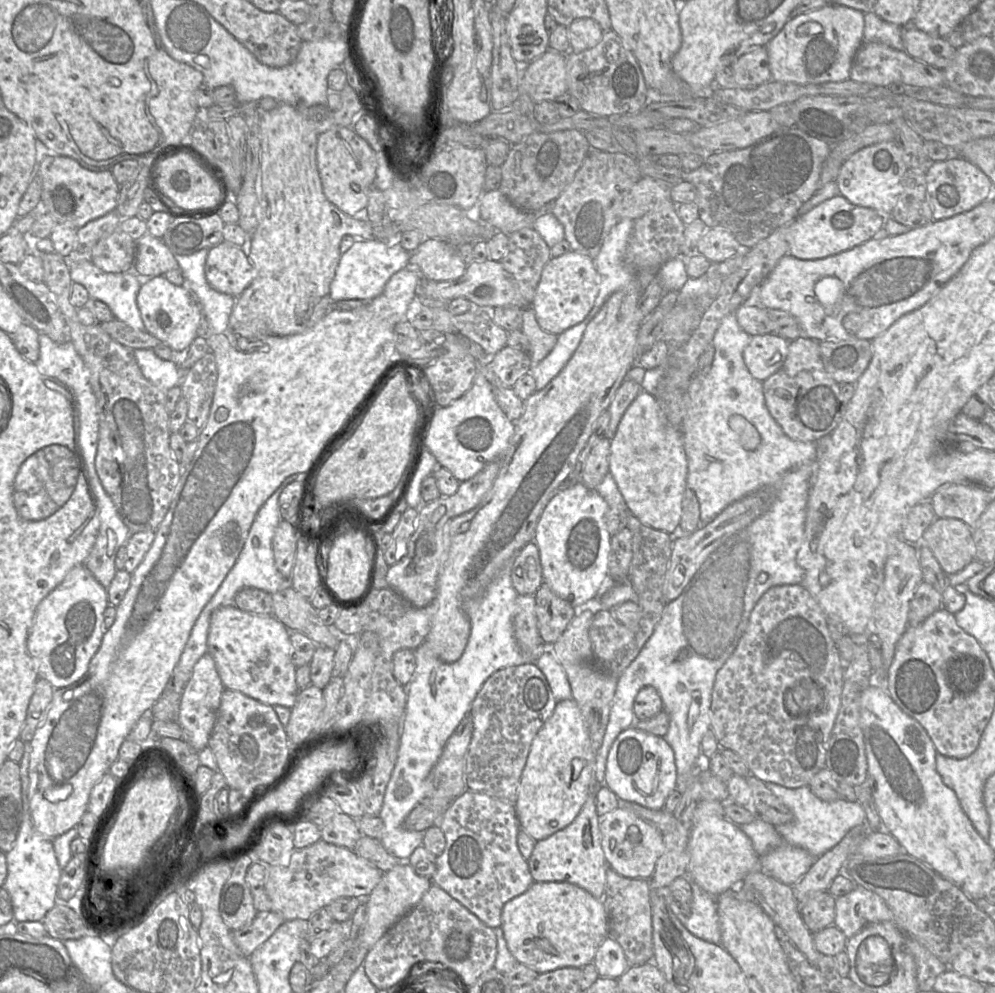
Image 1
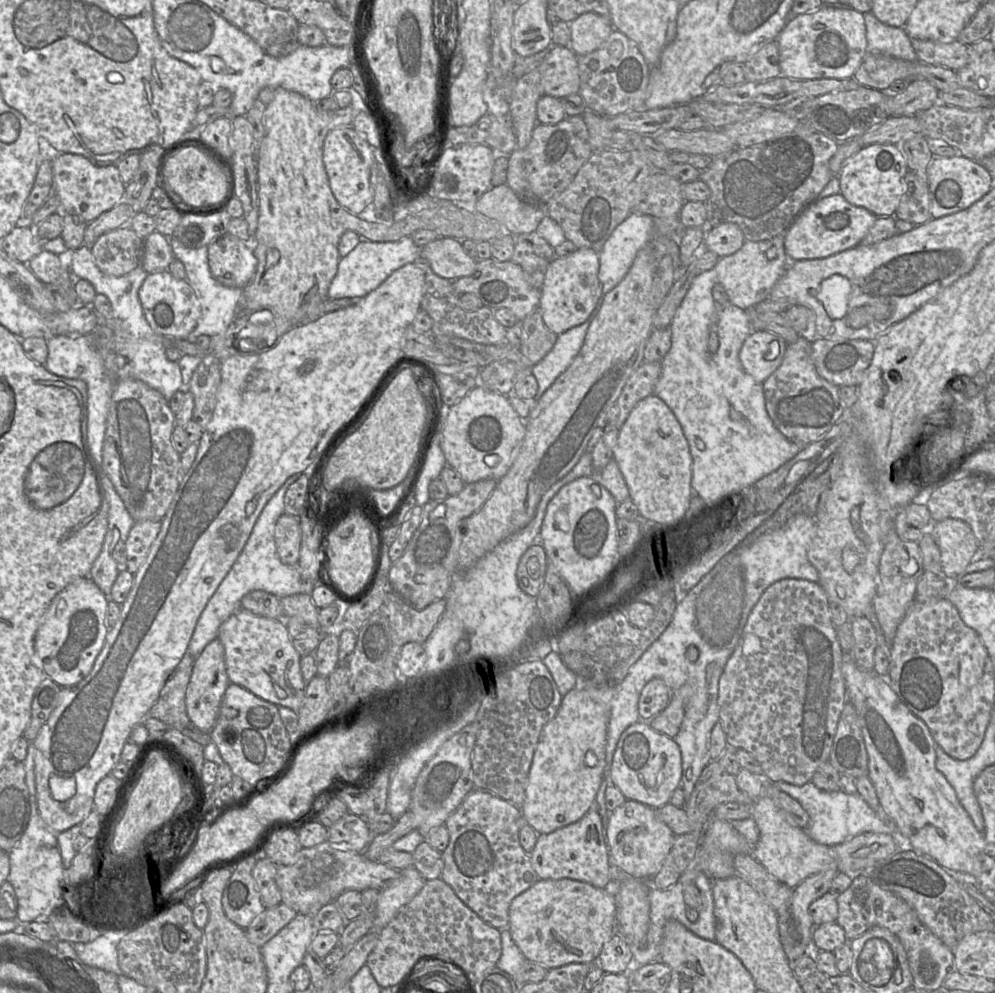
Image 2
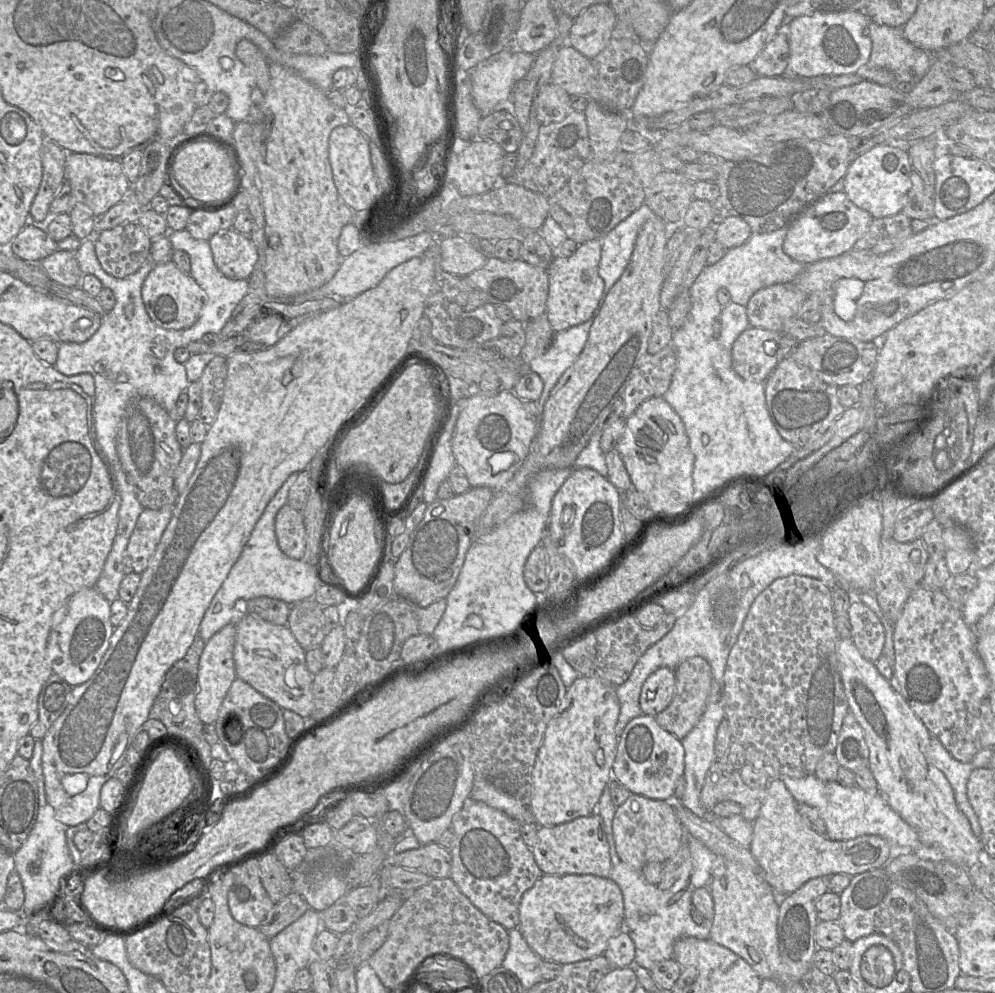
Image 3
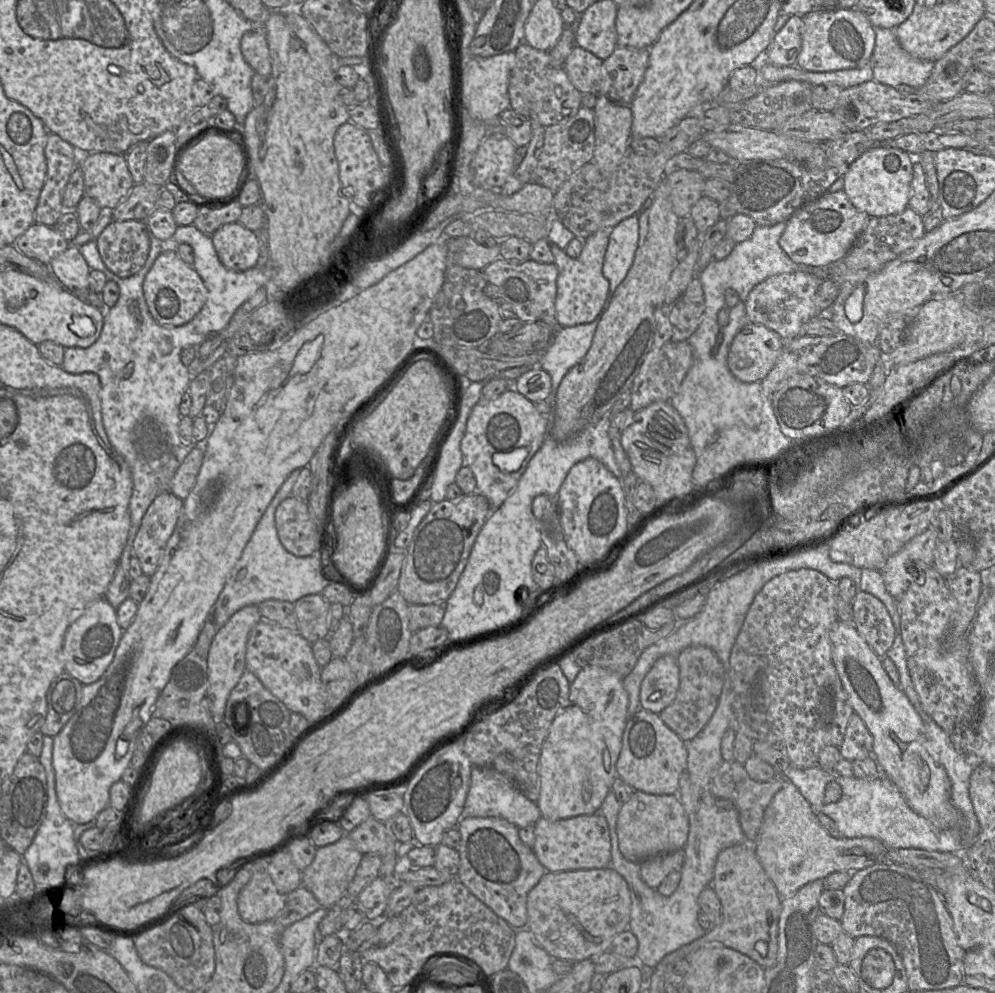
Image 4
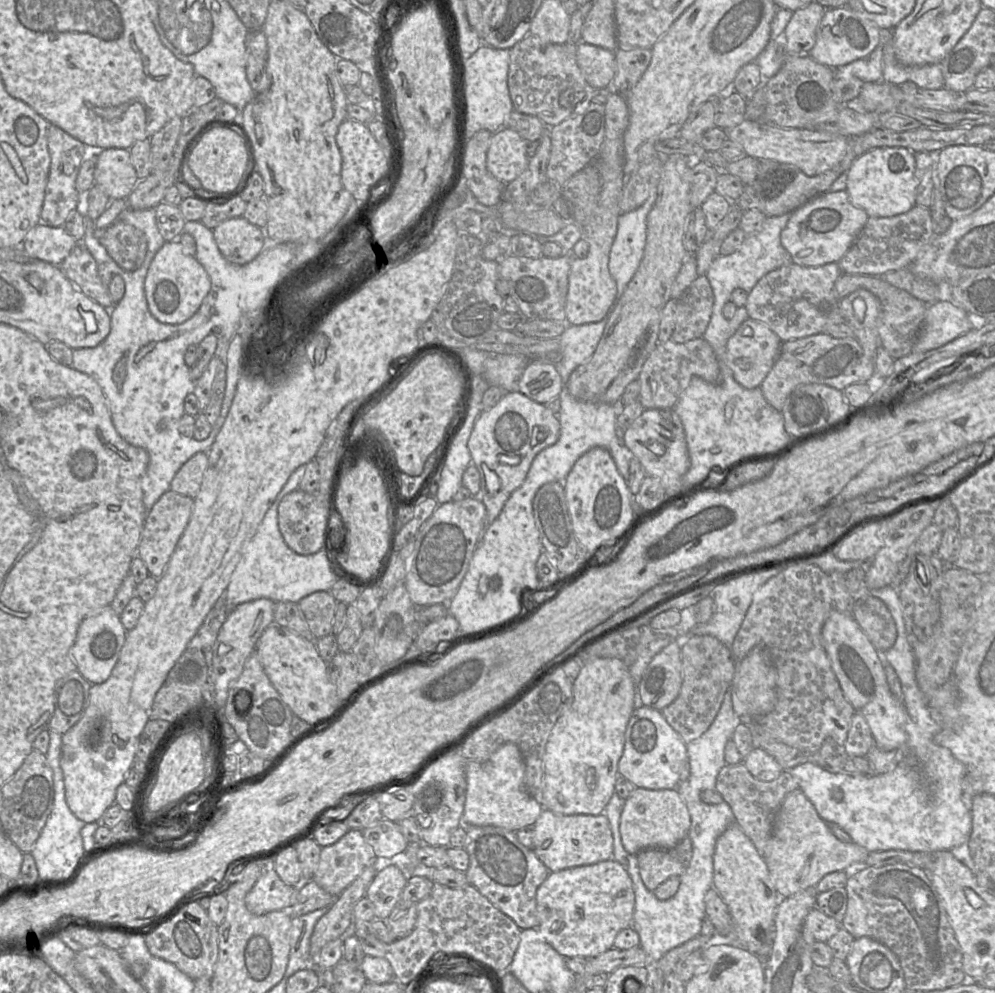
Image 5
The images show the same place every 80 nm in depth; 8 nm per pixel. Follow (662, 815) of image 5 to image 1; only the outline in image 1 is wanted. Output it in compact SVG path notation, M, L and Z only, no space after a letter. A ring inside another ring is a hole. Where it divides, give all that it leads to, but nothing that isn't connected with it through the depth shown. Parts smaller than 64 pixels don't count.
M622 806L599 816L599 829L602 849L609 867L624 877L651 878L656 862L665 851L662 832Z

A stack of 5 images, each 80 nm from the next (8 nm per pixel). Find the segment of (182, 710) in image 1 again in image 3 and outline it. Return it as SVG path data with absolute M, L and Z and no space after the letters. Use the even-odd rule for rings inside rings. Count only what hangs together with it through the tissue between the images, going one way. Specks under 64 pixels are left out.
M232 622L214 634L205 644L198 666L198 692L195 707L203 724L212 724L218 717L218 711L224 697L237 678L233 650L236 638L236 623Z

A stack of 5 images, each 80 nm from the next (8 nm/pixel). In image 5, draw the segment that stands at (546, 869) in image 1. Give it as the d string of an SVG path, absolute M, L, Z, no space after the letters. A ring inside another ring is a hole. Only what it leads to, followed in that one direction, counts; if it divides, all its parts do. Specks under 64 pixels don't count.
M543 809L535 822L533 851L550 872L613 859L614 839L608 818L599 815L561 815Z

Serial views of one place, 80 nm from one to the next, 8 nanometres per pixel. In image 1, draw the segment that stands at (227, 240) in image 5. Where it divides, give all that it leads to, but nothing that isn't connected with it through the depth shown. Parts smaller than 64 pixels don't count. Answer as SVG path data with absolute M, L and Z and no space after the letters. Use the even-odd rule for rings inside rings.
M246 233L245 244L237 246L222 241L209 249L205 276L209 285L221 293L239 297L256 277L249 259L251 235Z

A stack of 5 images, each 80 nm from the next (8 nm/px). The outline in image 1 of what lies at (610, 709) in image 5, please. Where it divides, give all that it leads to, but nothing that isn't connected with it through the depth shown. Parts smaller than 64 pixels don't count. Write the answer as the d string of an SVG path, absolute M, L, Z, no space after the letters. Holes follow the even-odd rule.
M574 699L559 701L552 716L536 734L523 769L515 810L520 828L533 840L540 841L570 825L580 813L588 796L593 792L596 770L596 753L581 710Z

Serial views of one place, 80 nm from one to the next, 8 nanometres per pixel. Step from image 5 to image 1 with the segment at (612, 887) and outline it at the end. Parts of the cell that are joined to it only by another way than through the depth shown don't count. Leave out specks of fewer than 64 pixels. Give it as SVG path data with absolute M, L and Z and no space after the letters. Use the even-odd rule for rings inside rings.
M565 881L533 882L524 893L505 903L501 928L517 962L538 974L592 963L598 947L609 935L602 899Z

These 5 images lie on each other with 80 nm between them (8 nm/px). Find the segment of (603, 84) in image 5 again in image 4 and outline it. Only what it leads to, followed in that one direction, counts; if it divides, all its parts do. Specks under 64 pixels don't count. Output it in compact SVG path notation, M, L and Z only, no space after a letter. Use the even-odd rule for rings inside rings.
M575 45L563 68L574 87L581 93L599 94L603 60Z

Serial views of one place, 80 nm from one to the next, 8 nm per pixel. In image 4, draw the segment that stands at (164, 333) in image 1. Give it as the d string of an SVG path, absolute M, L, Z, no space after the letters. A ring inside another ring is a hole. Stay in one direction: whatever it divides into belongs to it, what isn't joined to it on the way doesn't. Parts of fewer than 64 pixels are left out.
M172 244L166 245L155 260L144 279L143 291L151 315L159 324L167 327L190 322L201 310L207 297L203 280L193 266L180 258L176 246Z

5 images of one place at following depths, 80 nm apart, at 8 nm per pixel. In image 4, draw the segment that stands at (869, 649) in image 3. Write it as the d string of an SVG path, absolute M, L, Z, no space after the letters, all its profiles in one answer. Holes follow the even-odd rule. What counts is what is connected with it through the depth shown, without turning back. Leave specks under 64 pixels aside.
M857 591L852 602L853 624L879 657L886 657L895 639L895 628L885 605L875 596Z

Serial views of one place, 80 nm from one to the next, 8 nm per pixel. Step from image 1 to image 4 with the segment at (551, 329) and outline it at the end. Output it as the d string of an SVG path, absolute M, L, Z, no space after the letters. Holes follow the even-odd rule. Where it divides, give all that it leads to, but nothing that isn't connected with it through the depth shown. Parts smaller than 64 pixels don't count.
M599 230L583 243L579 257L571 258L551 243L554 264L558 269L555 298L556 320L559 327L571 327L593 322L600 313L609 293L609 282L602 273L611 230Z

